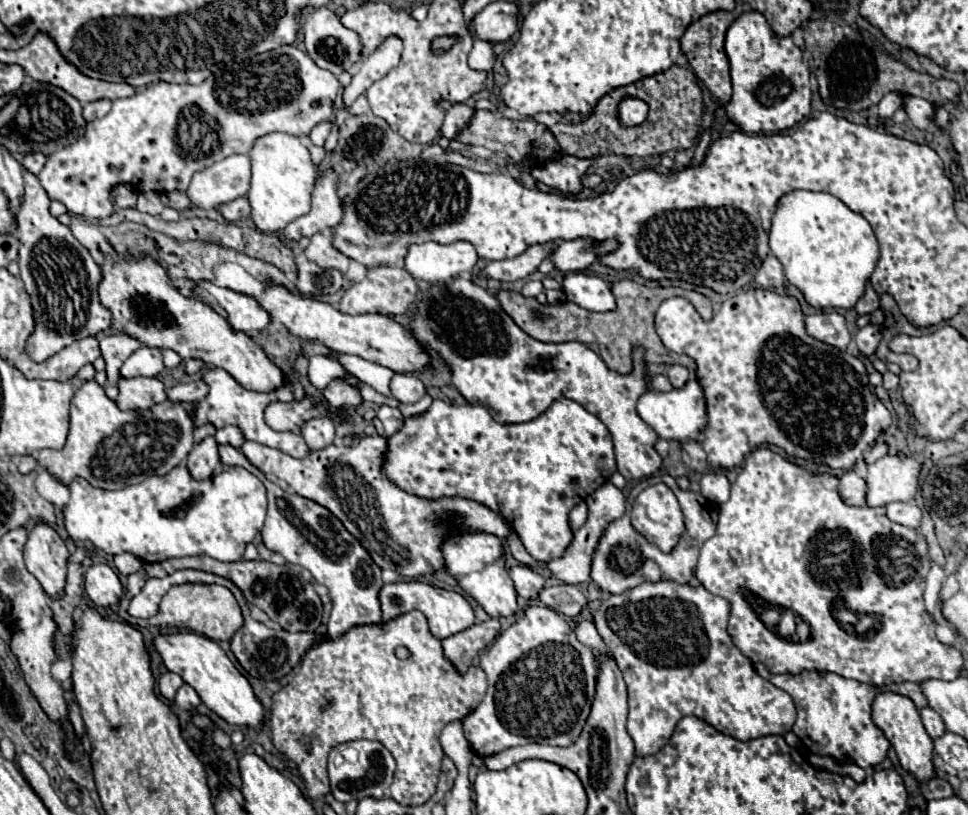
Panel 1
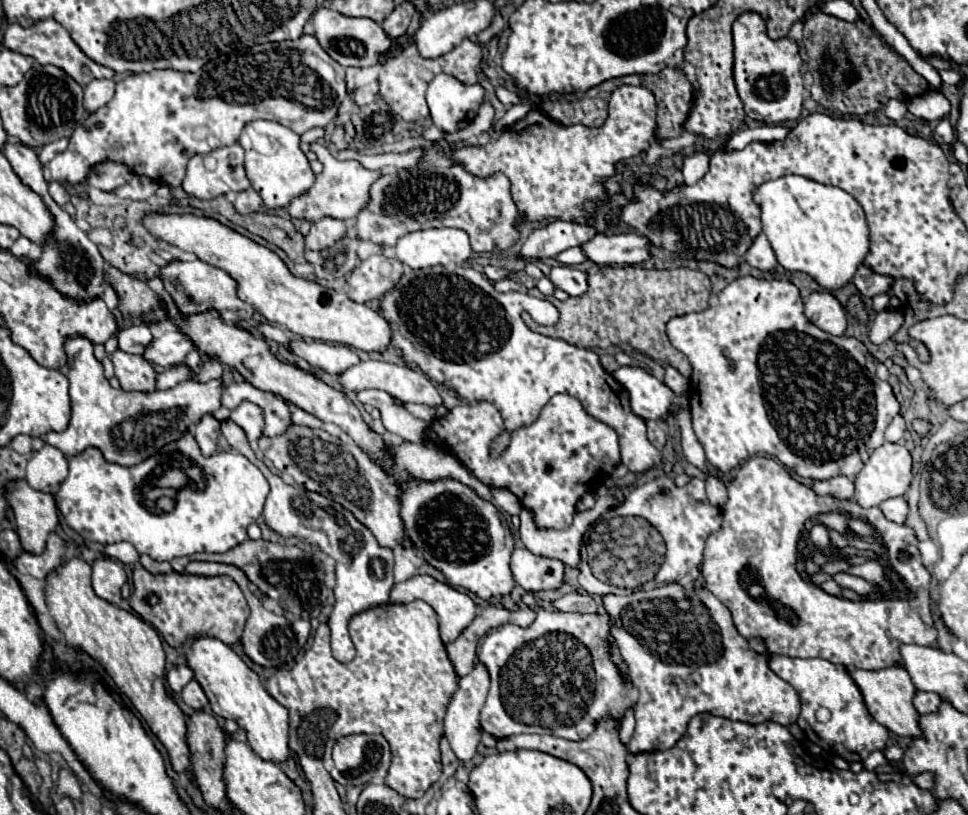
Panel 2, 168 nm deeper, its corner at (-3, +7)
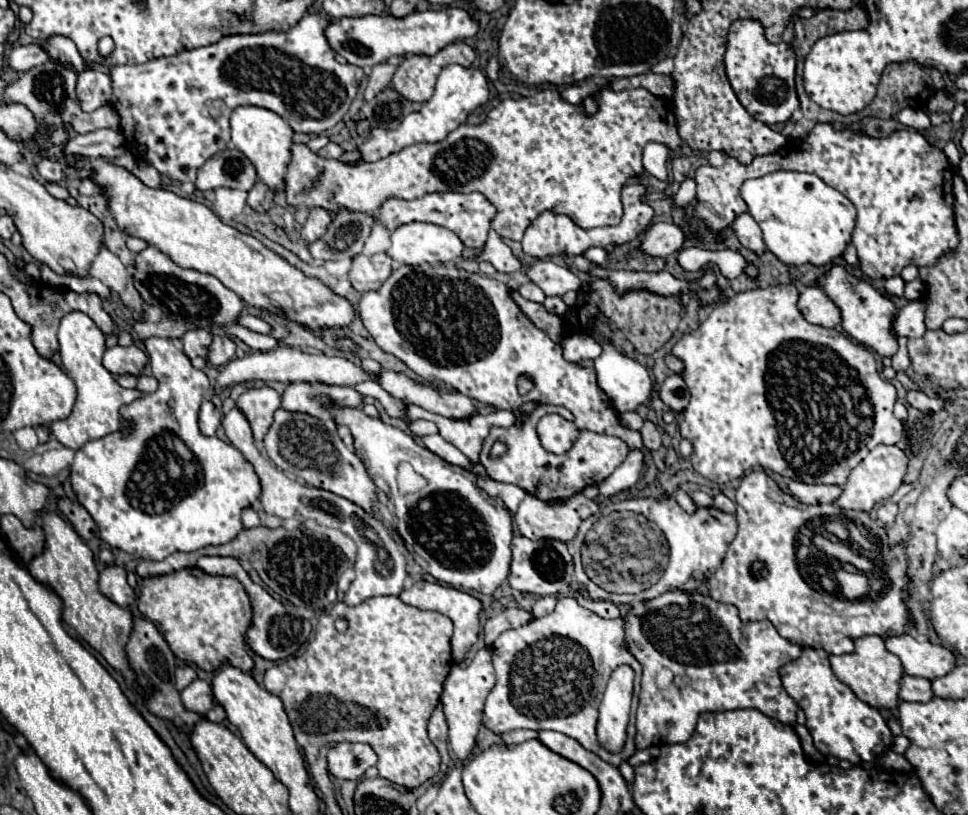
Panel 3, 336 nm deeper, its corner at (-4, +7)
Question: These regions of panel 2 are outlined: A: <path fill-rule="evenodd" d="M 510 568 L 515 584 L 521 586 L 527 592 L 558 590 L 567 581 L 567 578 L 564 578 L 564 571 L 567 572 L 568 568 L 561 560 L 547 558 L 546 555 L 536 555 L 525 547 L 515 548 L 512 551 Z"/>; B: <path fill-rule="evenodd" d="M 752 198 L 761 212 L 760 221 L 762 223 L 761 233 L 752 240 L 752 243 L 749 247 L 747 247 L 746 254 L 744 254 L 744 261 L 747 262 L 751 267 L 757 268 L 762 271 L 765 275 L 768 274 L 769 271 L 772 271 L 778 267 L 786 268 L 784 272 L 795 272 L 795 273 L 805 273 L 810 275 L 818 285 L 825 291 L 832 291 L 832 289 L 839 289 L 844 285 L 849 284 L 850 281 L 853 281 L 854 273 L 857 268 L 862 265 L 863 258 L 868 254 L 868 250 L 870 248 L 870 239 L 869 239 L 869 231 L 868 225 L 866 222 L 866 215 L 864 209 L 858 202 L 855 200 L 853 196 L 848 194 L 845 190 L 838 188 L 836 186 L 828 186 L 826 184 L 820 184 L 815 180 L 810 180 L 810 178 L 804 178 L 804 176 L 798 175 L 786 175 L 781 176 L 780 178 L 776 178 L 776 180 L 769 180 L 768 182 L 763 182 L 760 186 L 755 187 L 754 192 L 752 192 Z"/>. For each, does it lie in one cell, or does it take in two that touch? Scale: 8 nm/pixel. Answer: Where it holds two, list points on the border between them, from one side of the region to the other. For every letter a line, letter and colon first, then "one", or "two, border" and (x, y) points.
A: one
B: two, border (761, 233), (771, 246), (778, 266)

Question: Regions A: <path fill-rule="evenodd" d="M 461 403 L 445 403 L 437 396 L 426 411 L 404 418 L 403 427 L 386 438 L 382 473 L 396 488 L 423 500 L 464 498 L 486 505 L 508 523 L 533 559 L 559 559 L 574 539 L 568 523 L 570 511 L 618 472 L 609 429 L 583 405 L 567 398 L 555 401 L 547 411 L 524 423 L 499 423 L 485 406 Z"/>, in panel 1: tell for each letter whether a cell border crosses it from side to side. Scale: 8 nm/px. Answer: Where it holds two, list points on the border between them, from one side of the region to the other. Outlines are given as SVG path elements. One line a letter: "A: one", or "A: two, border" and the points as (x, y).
A: one

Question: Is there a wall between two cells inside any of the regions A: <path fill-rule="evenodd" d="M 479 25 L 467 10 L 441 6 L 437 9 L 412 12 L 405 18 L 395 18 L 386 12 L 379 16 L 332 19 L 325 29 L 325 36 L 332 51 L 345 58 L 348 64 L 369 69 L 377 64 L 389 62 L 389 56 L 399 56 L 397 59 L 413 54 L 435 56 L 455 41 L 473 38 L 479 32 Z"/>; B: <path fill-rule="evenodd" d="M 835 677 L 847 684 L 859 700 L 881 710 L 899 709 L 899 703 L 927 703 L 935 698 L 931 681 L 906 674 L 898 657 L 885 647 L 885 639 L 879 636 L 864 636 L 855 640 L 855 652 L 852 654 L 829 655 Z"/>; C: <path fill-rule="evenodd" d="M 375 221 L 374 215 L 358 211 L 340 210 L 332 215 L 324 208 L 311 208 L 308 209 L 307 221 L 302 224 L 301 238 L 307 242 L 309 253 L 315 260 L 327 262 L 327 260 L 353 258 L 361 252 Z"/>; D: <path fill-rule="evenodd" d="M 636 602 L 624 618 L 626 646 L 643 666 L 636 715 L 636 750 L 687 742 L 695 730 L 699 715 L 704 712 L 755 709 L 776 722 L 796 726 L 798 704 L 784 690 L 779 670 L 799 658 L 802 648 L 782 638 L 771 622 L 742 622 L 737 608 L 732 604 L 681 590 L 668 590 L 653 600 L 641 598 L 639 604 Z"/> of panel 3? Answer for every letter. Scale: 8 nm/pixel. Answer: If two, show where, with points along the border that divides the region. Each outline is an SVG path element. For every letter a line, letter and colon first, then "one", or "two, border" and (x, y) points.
A: one
B: two, border (905, 673), (899, 680), (898, 697), (901, 700)
C: two, border (334, 215), (324, 234), (307, 244)
D: one

